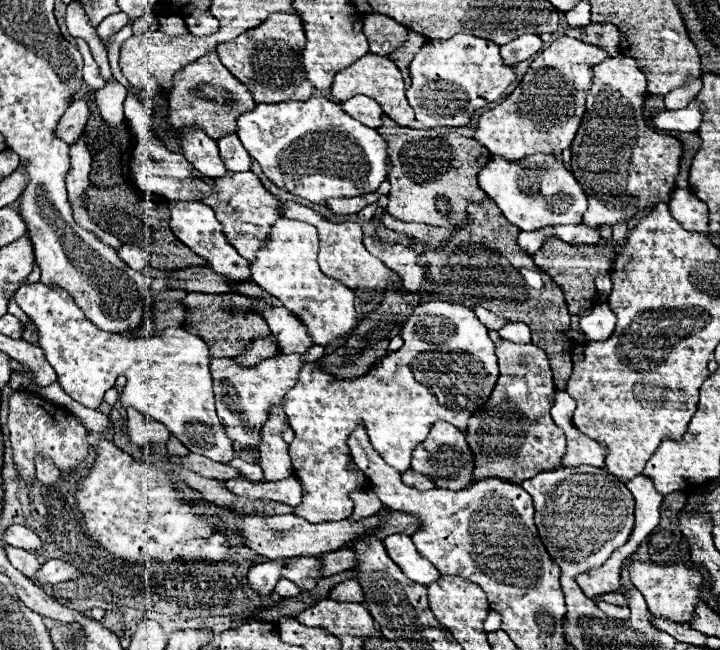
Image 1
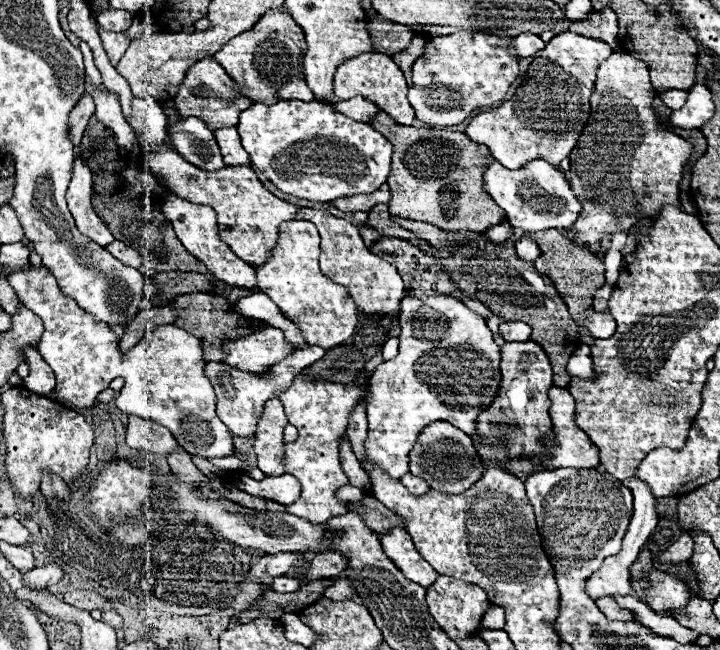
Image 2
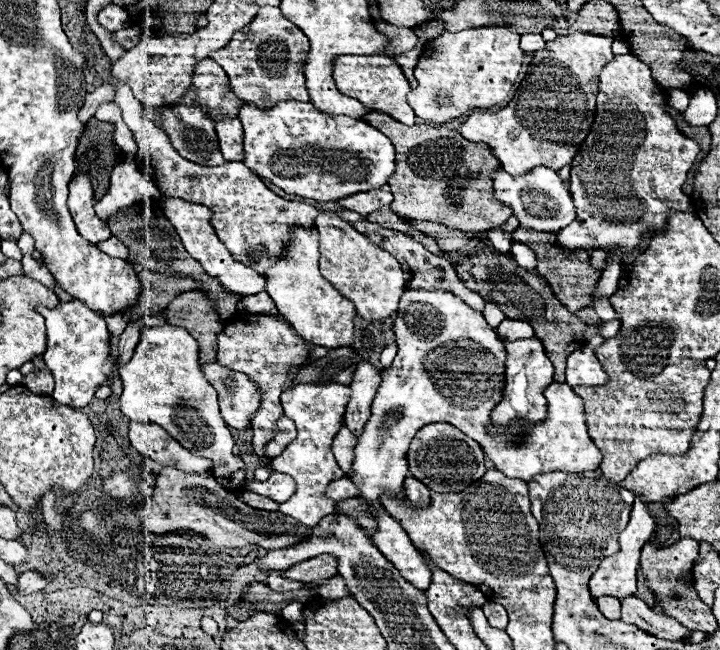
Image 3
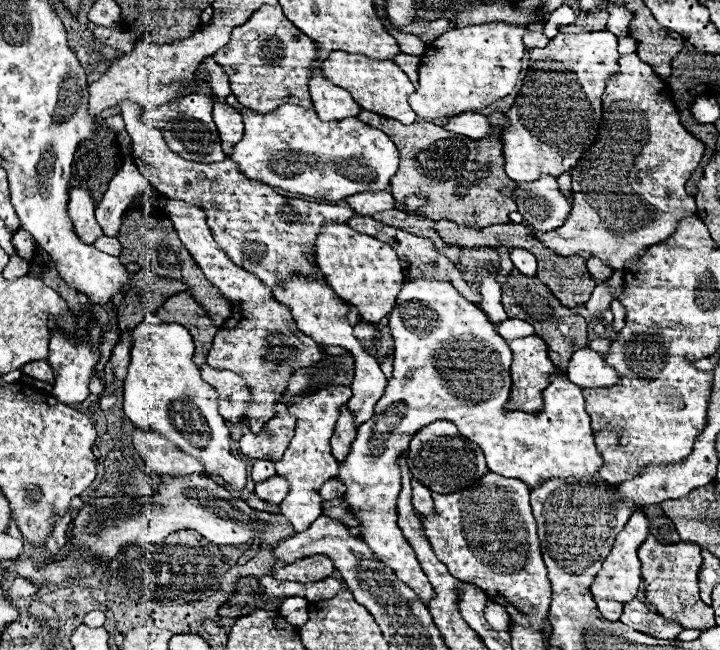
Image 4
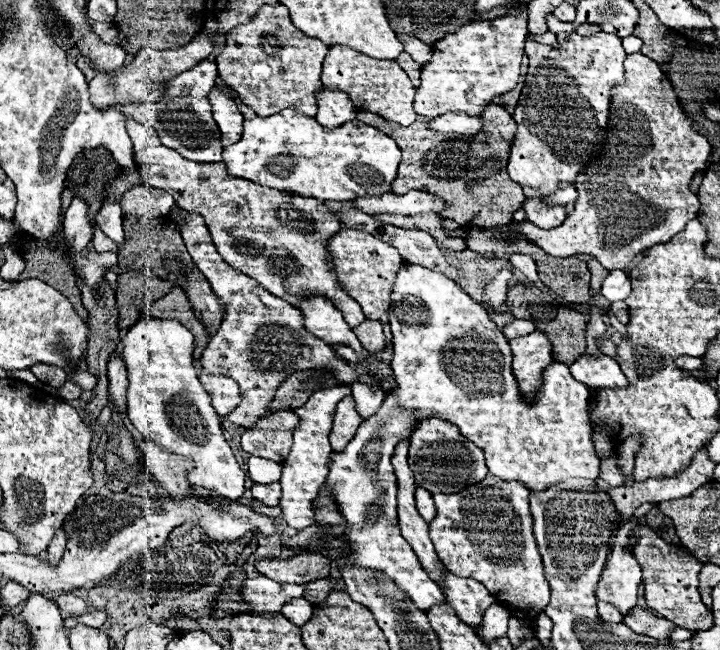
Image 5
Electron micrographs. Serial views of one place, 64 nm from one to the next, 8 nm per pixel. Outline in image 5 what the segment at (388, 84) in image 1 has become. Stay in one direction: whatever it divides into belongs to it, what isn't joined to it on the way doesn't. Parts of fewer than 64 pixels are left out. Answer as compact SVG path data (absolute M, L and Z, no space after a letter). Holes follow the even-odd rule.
M332 46L326 54L320 78L322 78L324 86L344 90L350 96L350 100L356 104L358 110L374 112L374 114L378 114L386 120L398 122L402 126L416 122L418 114L412 108L416 88L412 86L410 78L404 74L402 68L398 68L398 64L394 60L374 60L374 58L354 52L350 48Z

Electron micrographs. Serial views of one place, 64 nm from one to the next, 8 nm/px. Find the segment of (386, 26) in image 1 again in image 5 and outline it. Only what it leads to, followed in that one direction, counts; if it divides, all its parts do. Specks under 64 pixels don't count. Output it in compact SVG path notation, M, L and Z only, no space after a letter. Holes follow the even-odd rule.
M396 34L396 36L404 44L404 52L408 52L420 66L424 66L424 62L430 60L432 48L428 48L428 44L416 40L414 36L404 36L404 34Z

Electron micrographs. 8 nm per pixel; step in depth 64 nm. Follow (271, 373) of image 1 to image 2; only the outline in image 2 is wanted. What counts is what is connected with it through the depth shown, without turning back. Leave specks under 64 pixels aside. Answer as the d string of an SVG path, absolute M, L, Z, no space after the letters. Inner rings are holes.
M308 346L304 350L294 352L292 356L272 364L268 368L268 372L264 372L264 376L252 374L252 372L242 372L234 366L228 366L224 362L208 362L206 364L206 376L210 378L214 390L216 390L216 412L218 418L230 428L230 432L238 438L250 438L256 434L256 424L262 416L262 408L268 400L278 398L284 390L288 390L296 378L296 374L300 374L308 364L320 360L324 356L324 348L320 346Z

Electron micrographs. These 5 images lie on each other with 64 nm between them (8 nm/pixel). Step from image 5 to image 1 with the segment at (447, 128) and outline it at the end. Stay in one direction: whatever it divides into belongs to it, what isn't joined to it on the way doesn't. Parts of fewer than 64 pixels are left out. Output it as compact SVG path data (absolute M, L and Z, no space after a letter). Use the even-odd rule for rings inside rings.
M556 38L536 56L518 88L496 108L484 112L478 120L474 140L492 154L504 154L508 160L520 160L532 152L560 154L576 136L584 116L588 84L592 84L592 66L606 60L606 52L576 38Z

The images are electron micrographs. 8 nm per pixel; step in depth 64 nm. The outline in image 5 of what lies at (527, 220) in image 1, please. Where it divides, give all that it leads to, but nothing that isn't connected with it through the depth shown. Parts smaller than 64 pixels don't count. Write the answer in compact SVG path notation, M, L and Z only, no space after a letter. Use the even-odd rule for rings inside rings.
M540 196L526 198L522 208L526 212L526 220L544 230L560 226L566 218L566 206L546 206Z

